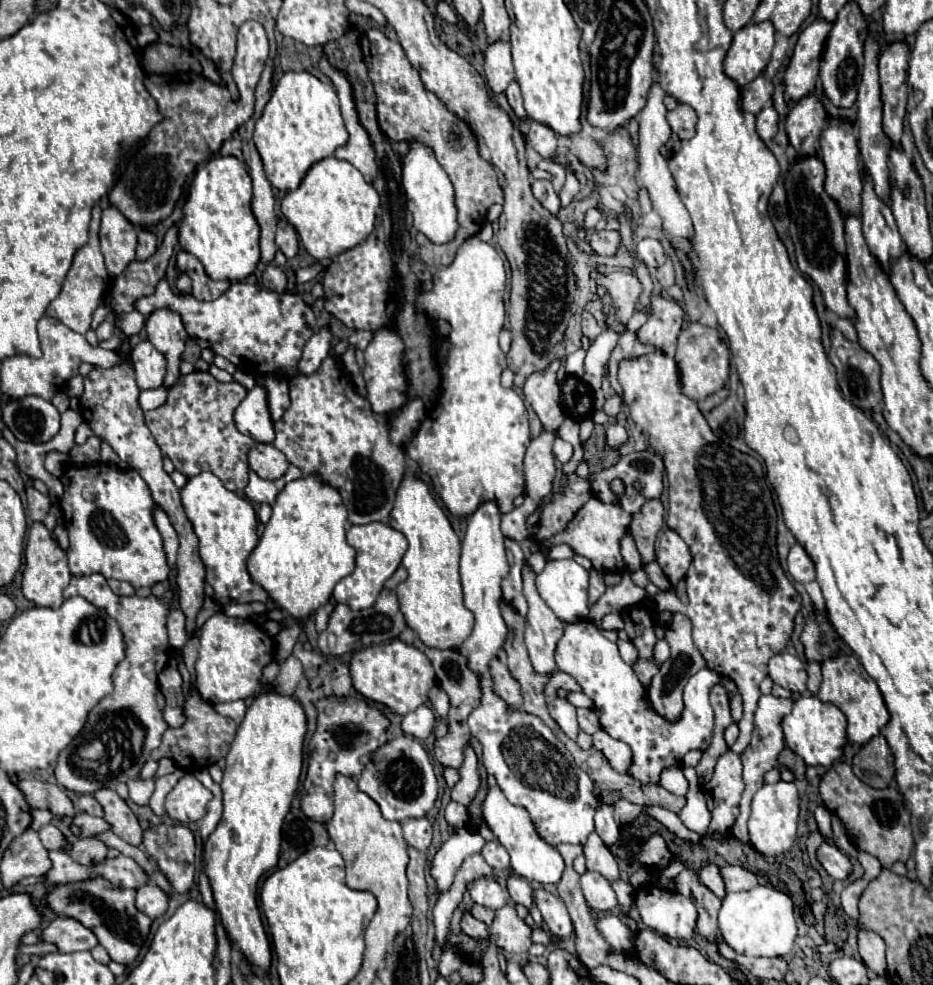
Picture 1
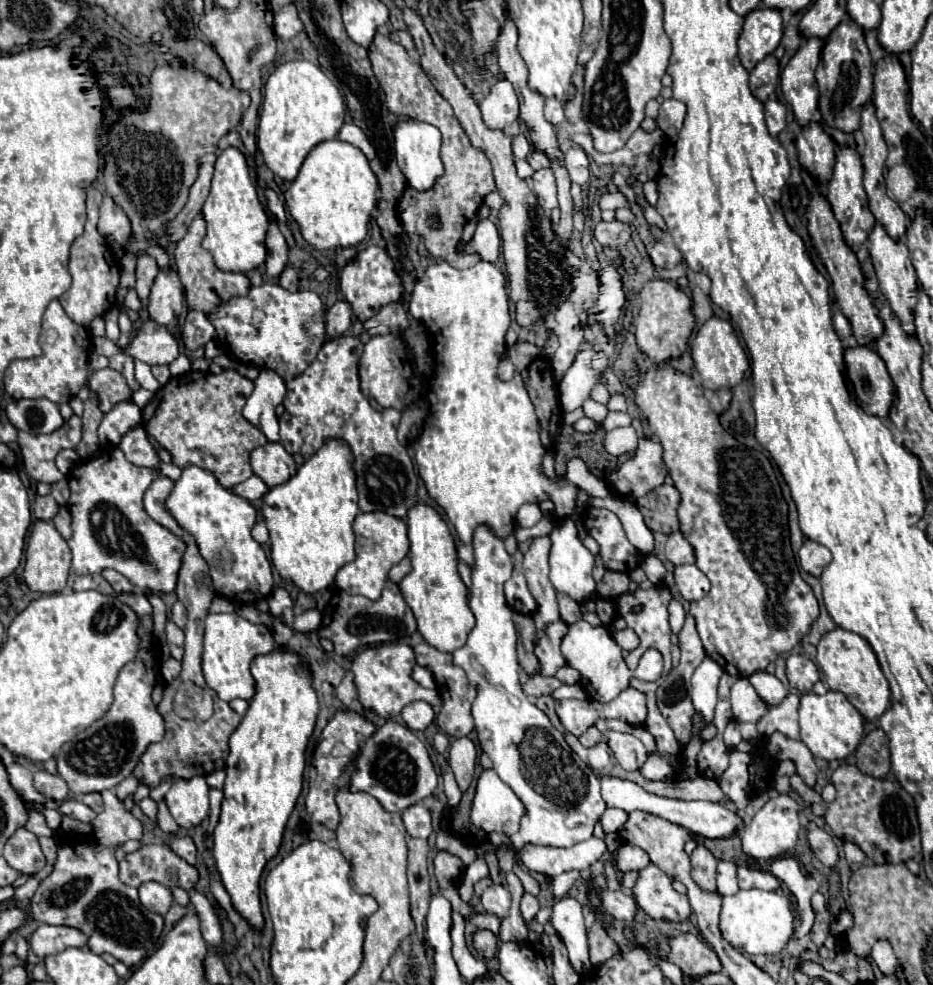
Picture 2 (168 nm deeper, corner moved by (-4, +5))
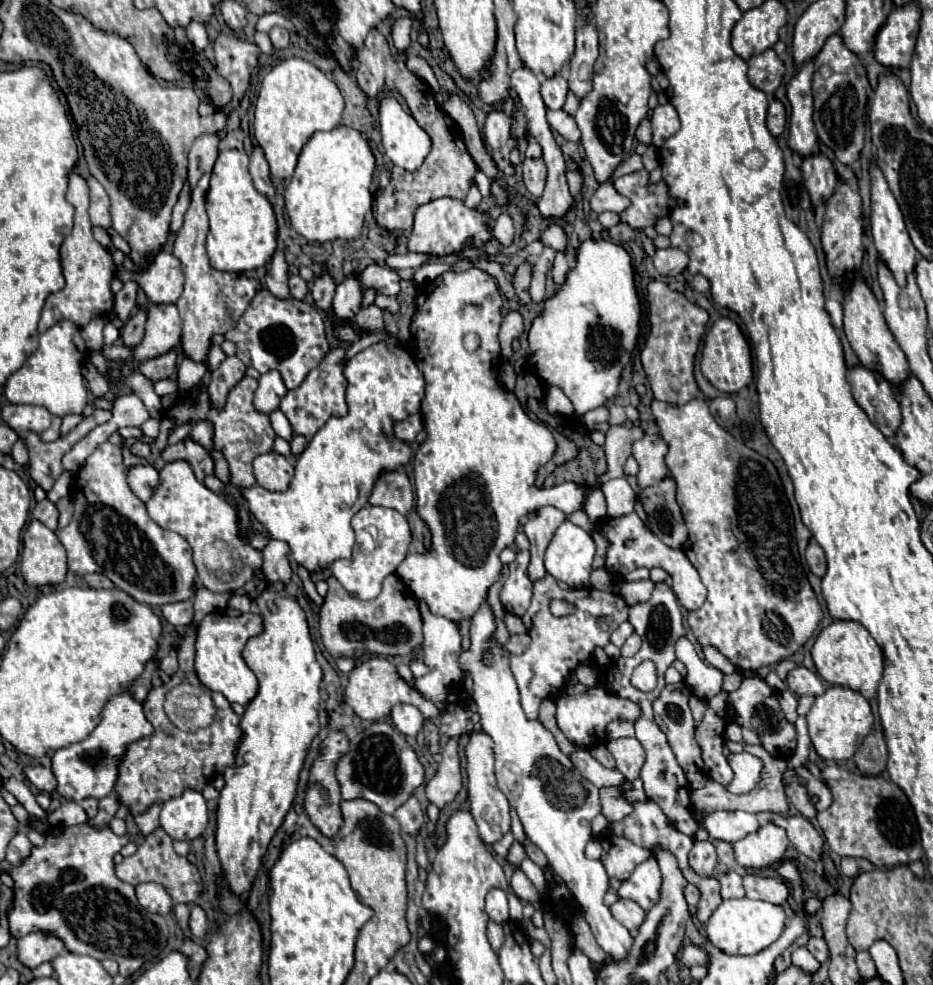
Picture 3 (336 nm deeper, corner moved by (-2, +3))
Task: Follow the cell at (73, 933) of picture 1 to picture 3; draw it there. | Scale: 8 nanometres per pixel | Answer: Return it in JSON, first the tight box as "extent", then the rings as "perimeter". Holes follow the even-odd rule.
{"extent":[17,931,67,969],"perimeter":[[[33,931],[17,941],[19,961],[23,965],[27,965],[29,969],[33,969],[45,961],[51,961],[65,951],[67,949],[65,949],[65,943],[61,943],[61,939],[57,939],[55,935],[43,933],[43,931]]]}

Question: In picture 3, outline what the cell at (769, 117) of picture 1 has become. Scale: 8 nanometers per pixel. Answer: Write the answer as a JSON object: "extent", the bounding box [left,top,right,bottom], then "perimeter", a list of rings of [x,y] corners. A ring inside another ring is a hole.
{"extent":[767,101,787,137],"perimeter":[[[771,101],[769,109],[767,109],[767,129],[771,131],[773,137],[779,137],[783,133],[787,125],[787,113],[785,113],[785,107],[781,101]]]}

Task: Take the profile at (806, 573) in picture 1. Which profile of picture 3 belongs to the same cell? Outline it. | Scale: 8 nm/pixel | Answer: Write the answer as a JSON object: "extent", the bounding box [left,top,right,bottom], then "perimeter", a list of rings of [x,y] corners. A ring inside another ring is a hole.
{"extent":[805,539,827,577],"perimeter":[[[811,539],[809,545],[807,545],[807,551],[805,551],[805,559],[807,559],[807,565],[811,569],[811,573],[815,573],[817,577],[823,577],[825,571],[827,571],[827,563],[825,563],[825,553],[823,549]]]}

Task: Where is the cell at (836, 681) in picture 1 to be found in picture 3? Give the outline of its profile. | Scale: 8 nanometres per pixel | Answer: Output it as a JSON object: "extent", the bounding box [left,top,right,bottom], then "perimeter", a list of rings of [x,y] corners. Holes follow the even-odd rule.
{"extent":[811,621,883,699],"perimeter":[[[833,621],[829,627],[825,627],[811,649],[817,673],[829,683],[829,685],[841,685],[849,687],[853,691],[859,691],[867,699],[877,697],[877,687],[883,675],[883,653],[873,641],[873,637],[855,621]]]}

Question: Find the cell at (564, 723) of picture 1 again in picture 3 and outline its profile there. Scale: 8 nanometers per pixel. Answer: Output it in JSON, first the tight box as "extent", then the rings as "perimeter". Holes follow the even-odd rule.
{"extent":[557,687,641,747],"perimeter":[[[589,687],[589,689],[579,689],[579,691],[565,691],[557,697],[557,725],[561,727],[561,731],[565,733],[565,737],[569,741],[573,741],[575,745],[585,745],[591,747],[597,741],[605,741],[605,727],[607,723],[615,721],[615,719],[625,719],[629,723],[637,723],[637,719],[641,719],[641,707],[637,707],[637,703],[629,701],[629,699],[621,699],[619,695],[607,693],[605,689],[597,689],[597,687]]]}

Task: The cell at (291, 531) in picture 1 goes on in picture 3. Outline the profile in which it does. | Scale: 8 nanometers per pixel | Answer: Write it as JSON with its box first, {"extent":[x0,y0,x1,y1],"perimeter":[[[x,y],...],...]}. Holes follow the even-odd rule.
{"extent":[243,343,425,577],"perimeter":[[[375,343],[363,351],[359,351],[345,365],[347,377],[347,405],[349,413],[345,417],[329,419],[309,441],[307,449],[297,457],[295,475],[285,493],[271,493],[259,485],[243,489],[243,497],[249,503],[255,519],[265,527],[269,537],[285,541],[291,549],[291,559],[297,565],[309,569],[311,577],[317,577],[317,569],[325,569],[337,559],[349,559],[355,533],[351,529],[351,517],[367,505],[373,483],[383,469],[397,469],[405,465],[411,457],[411,447],[393,437],[393,423],[407,419],[411,413],[419,413],[425,381],[423,373],[417,369],[415,359],[395,343]]]}

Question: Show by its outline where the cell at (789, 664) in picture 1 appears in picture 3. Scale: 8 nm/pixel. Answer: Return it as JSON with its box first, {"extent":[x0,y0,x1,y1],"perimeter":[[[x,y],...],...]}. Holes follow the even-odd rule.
{"extent":[787,665,825,697],"perimeter":[[[803,665],[795,667],[793,671],[789,671],[787,687],[789,687],[795,695],[799,695],[799,697],[801,697],[801,695],[813,695],[813,697],[817,697],[817,695],[821,695],[821,693],[825,691],[821,679],[819,679],[813,671],[809,671],[807,667],[803,667]]]}

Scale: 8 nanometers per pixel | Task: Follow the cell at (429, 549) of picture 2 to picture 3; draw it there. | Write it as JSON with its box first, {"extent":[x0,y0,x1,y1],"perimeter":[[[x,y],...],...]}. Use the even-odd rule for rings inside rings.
{"extent":[415,599,463,709],"perimeter":[[[417,599],[419,613],[423,619],[423,661],[431,665],[435,671],[419,677],[415,681],[415,689],[419,689],[427,699],[431,699],[439,709],[445,707],[445,697],[447,697],[447,687],[463,677],[463,671],[457,665],[457,657],[461,653],[461,625],[457,621],[445,619],[441,615],[433,615],[423,599]]]}

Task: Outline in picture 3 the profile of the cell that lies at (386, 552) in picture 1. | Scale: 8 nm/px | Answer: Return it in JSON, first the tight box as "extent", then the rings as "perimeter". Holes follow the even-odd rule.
{"extent":[329,507,411,599],"perimeter":[[[363,507],[351,521],[351,527],[355,529],[357,541],[353,545],[353,557],[351,559],[339,559],[329,569],[333,577],[357,599],[375,599],[381,593],[381,583],[387,575],[395,573],[399,563],[405,559],[409,543],[411,543],[411,531],[407,519],[385,507]]]}

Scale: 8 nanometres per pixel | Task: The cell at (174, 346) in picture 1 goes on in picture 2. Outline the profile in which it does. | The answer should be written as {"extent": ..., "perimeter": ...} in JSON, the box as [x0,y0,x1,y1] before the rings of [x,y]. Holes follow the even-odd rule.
{"extent":[149,269,185,337],"perimeter":[[[159,269],[155,283],[151,287],[151,299],[149,299],[149,315],[155,317],[161,325],[173,325],[173,331],[177,337],[181,337],[179,319],[185,307],[183,299],[183,285],[179,281],[179,275],[175,269],[163,271]]]}

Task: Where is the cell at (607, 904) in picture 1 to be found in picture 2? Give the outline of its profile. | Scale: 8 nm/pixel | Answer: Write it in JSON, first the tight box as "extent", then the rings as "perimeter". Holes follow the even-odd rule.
{"extent":[601,891,637,923],"perimeter":[[[603,891],[601,901],[603,901],[605,913],[609,913],[613,919],[633,923],[637,915],[637,903],[633,897],[625,895],[623,891]]]}

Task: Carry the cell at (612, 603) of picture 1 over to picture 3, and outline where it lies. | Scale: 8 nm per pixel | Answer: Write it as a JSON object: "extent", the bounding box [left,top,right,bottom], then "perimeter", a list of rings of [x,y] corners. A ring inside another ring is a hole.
{"extent":[621,635,641,657],"perimeter":[[[631,635],[631,637],[625,641],[625,645],[621,647],[621,655],[623,655],[623,657],[631,657],[631,655],[635,655],[635,653],[639,651],[639,647],[641,647],[641,639],[639,639],[637,635]]]}

